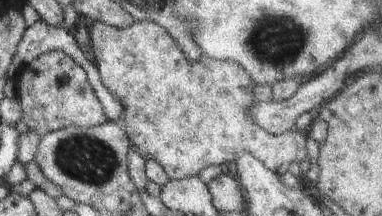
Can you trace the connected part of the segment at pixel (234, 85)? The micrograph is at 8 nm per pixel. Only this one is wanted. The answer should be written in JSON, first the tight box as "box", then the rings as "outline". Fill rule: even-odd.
{"box":[90,22,309,180],"outline":[[[94,22],[90,28],[90,38],[95,66],[102,83],[110,94],[118,96],[124,108],[122,120],[126,124],[125,134],[132,140],[136,152],[144,160],[154,158],[170,180],[196,176],[209,165],[221,166],[234,160],[240,152],[250,152],[276,175],[289,172],[288,166],[292,162],[301,163],[309,159],[306,134],[291,129],[287,134],[270,135],[254,124],[254,120],[250,120],[248,110],[259,104],[254,96],[256,84],[236,62],[212,60],[206,55],[200,62],[186,60],[170,34],[164,32],[164,28],[156,22],[137,22],[126,28],[112,28],[108,24]]]}

